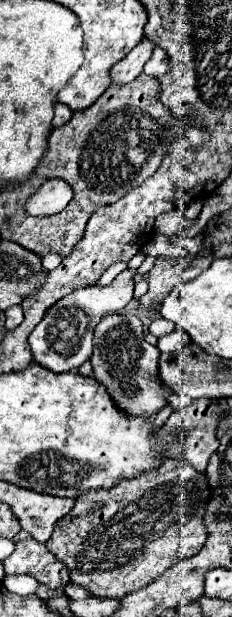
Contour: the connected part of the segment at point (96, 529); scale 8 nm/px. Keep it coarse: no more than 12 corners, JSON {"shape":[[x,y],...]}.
{"shape":[[204,472],[82,494],[46,548],[102,598],[152,584],[208,538]]}

